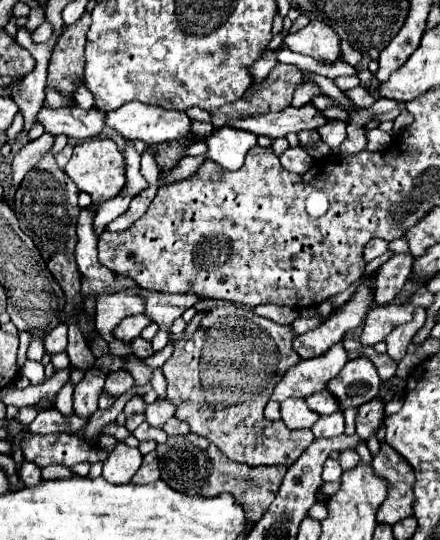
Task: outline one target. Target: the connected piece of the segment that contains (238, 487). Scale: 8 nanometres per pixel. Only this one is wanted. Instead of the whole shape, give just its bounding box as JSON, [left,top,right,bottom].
[156,433,288,523]

